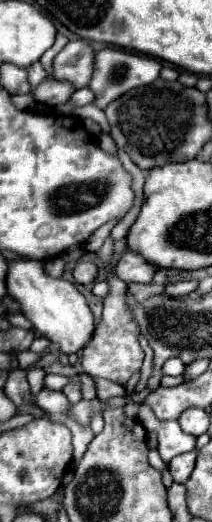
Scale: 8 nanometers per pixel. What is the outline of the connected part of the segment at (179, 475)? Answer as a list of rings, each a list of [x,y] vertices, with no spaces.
[[[196,450],[186,452],[186,454],[178,454],[176,458],[172,458],[168,464],[172,480],[178,484],[186,484],[186,480],[190,478],[190,474],[194,470],[194,464],[196,464]]]

